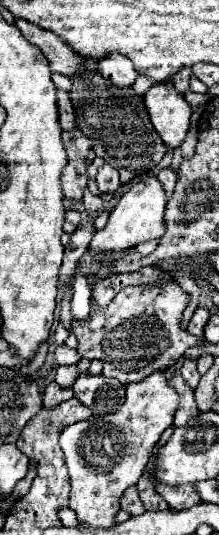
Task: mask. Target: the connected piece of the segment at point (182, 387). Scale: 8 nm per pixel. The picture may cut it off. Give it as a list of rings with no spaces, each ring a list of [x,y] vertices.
[[[175,374],[171,378],[173,382],[173,388],[179,392],[181,396],[181,402],[179,402],[179,408],[175,412],[175,426],[181,426],[181,424],[187,424],[191,418],[195,418],[199,414],[199,408],[197,408],[197,402],[195,402],[195,396],[193,396],[193,388],[183,380],[181,374]]]

